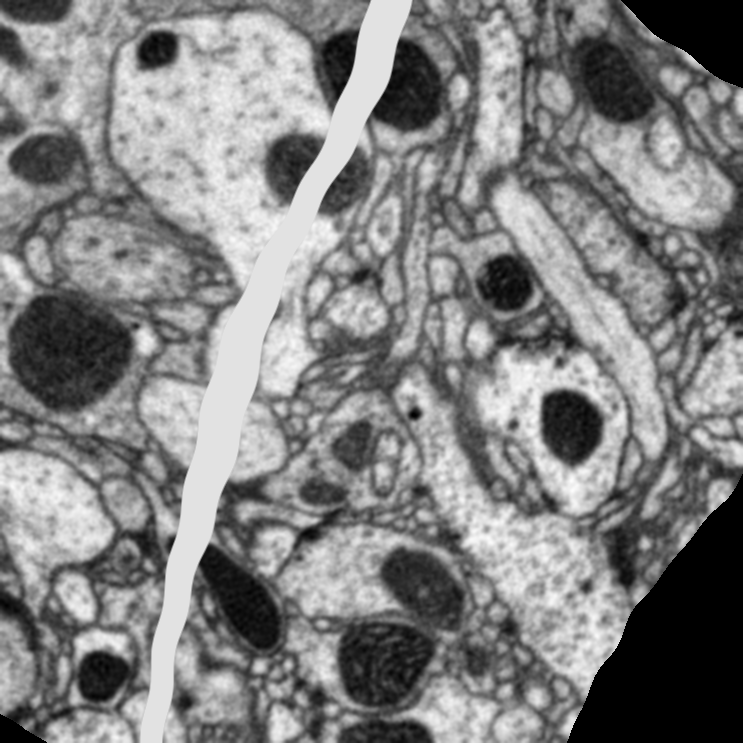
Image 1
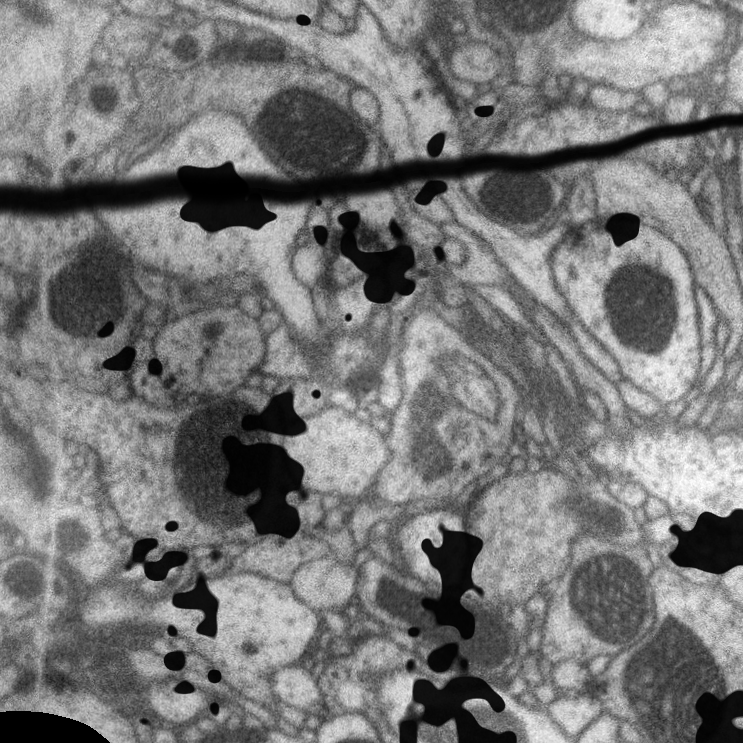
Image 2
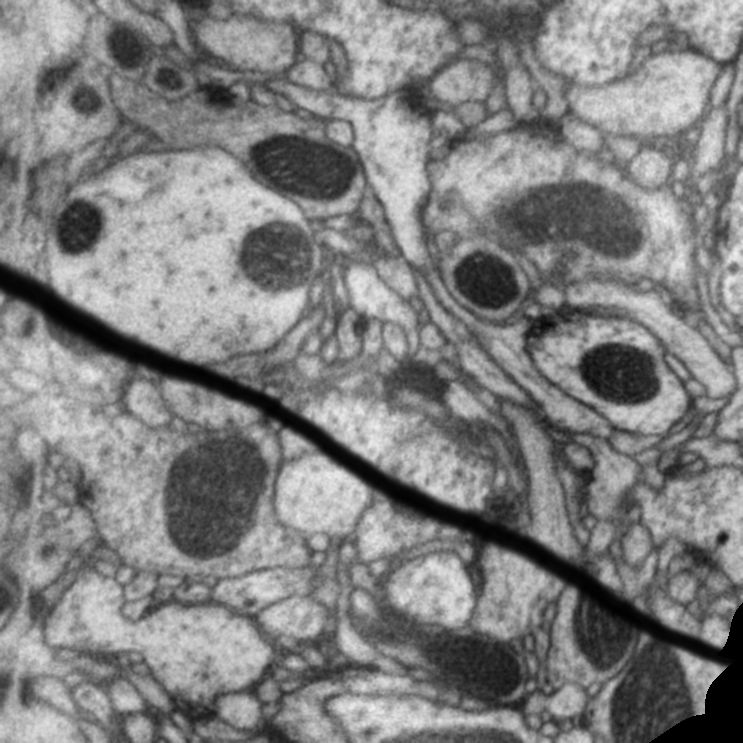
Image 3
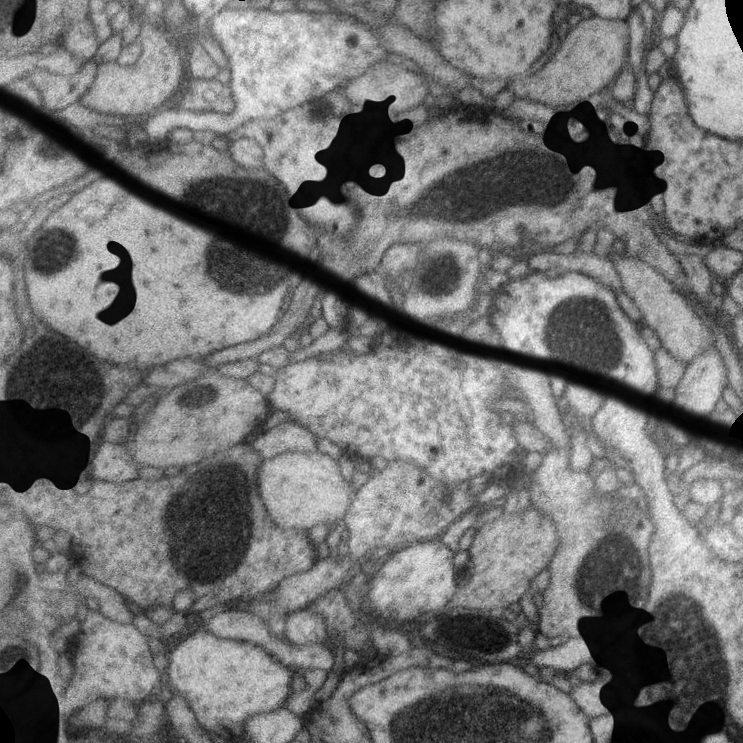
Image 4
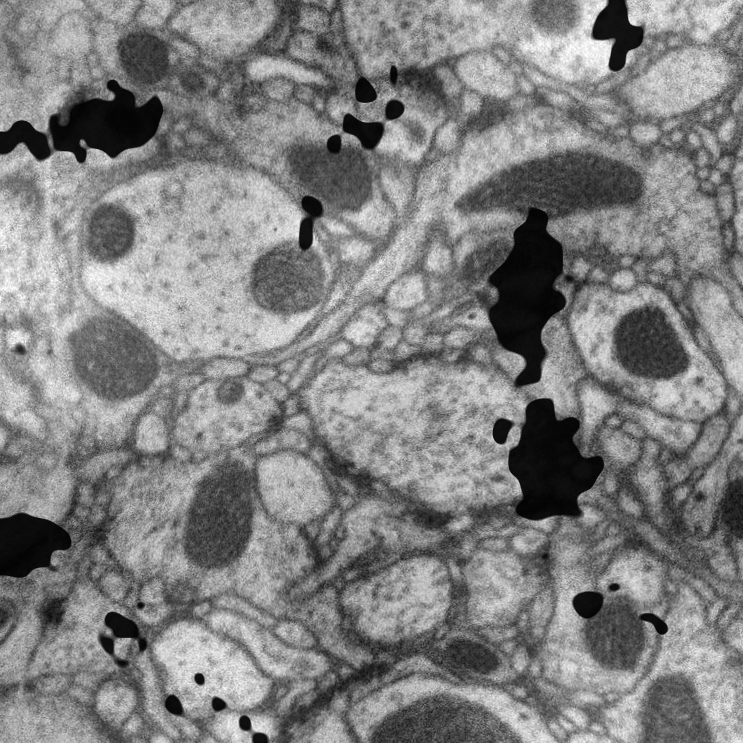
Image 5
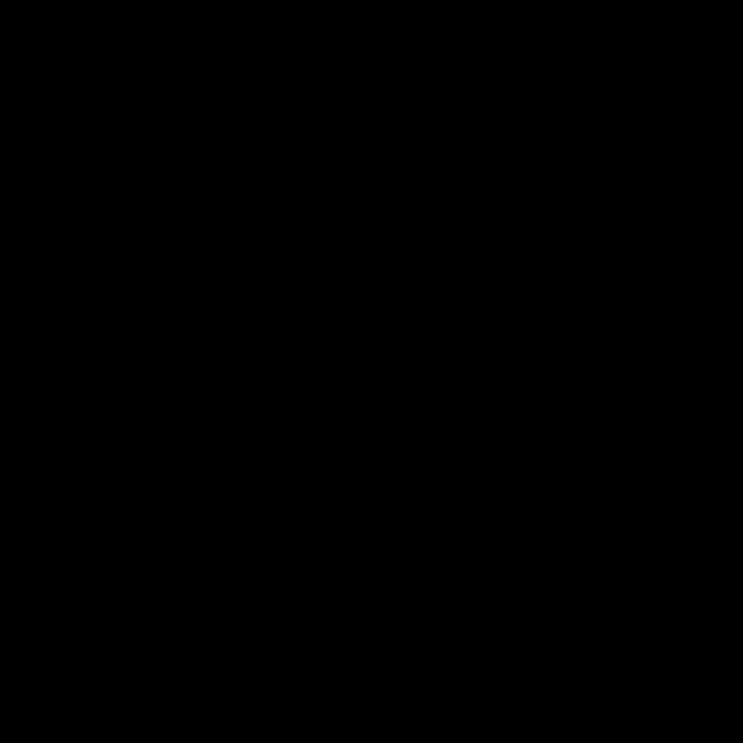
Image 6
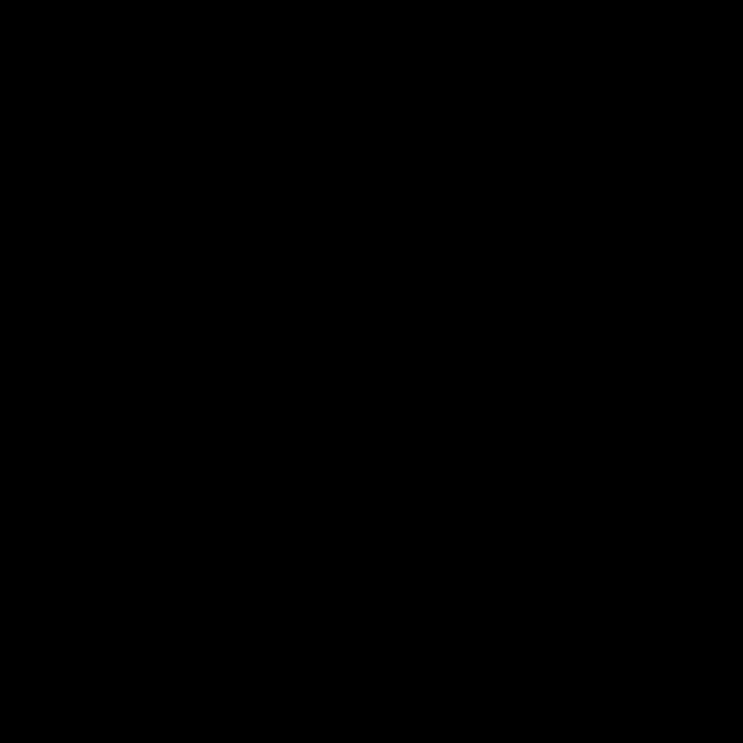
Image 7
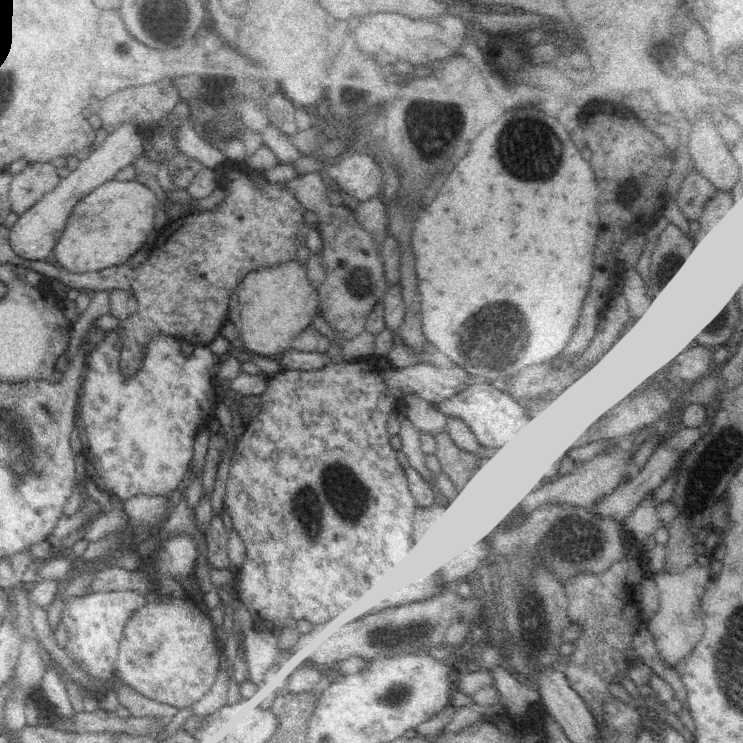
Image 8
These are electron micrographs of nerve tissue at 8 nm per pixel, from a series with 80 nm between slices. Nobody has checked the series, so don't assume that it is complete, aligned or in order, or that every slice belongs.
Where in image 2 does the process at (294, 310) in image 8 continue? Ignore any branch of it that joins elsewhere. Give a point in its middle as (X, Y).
(332, 451)

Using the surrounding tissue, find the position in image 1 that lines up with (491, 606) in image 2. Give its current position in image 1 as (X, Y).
(286, 607)

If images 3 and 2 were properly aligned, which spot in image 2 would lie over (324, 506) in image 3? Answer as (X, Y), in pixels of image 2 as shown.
(335, 459)

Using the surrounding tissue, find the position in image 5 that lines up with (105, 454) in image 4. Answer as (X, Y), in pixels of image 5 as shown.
(147, 426)

